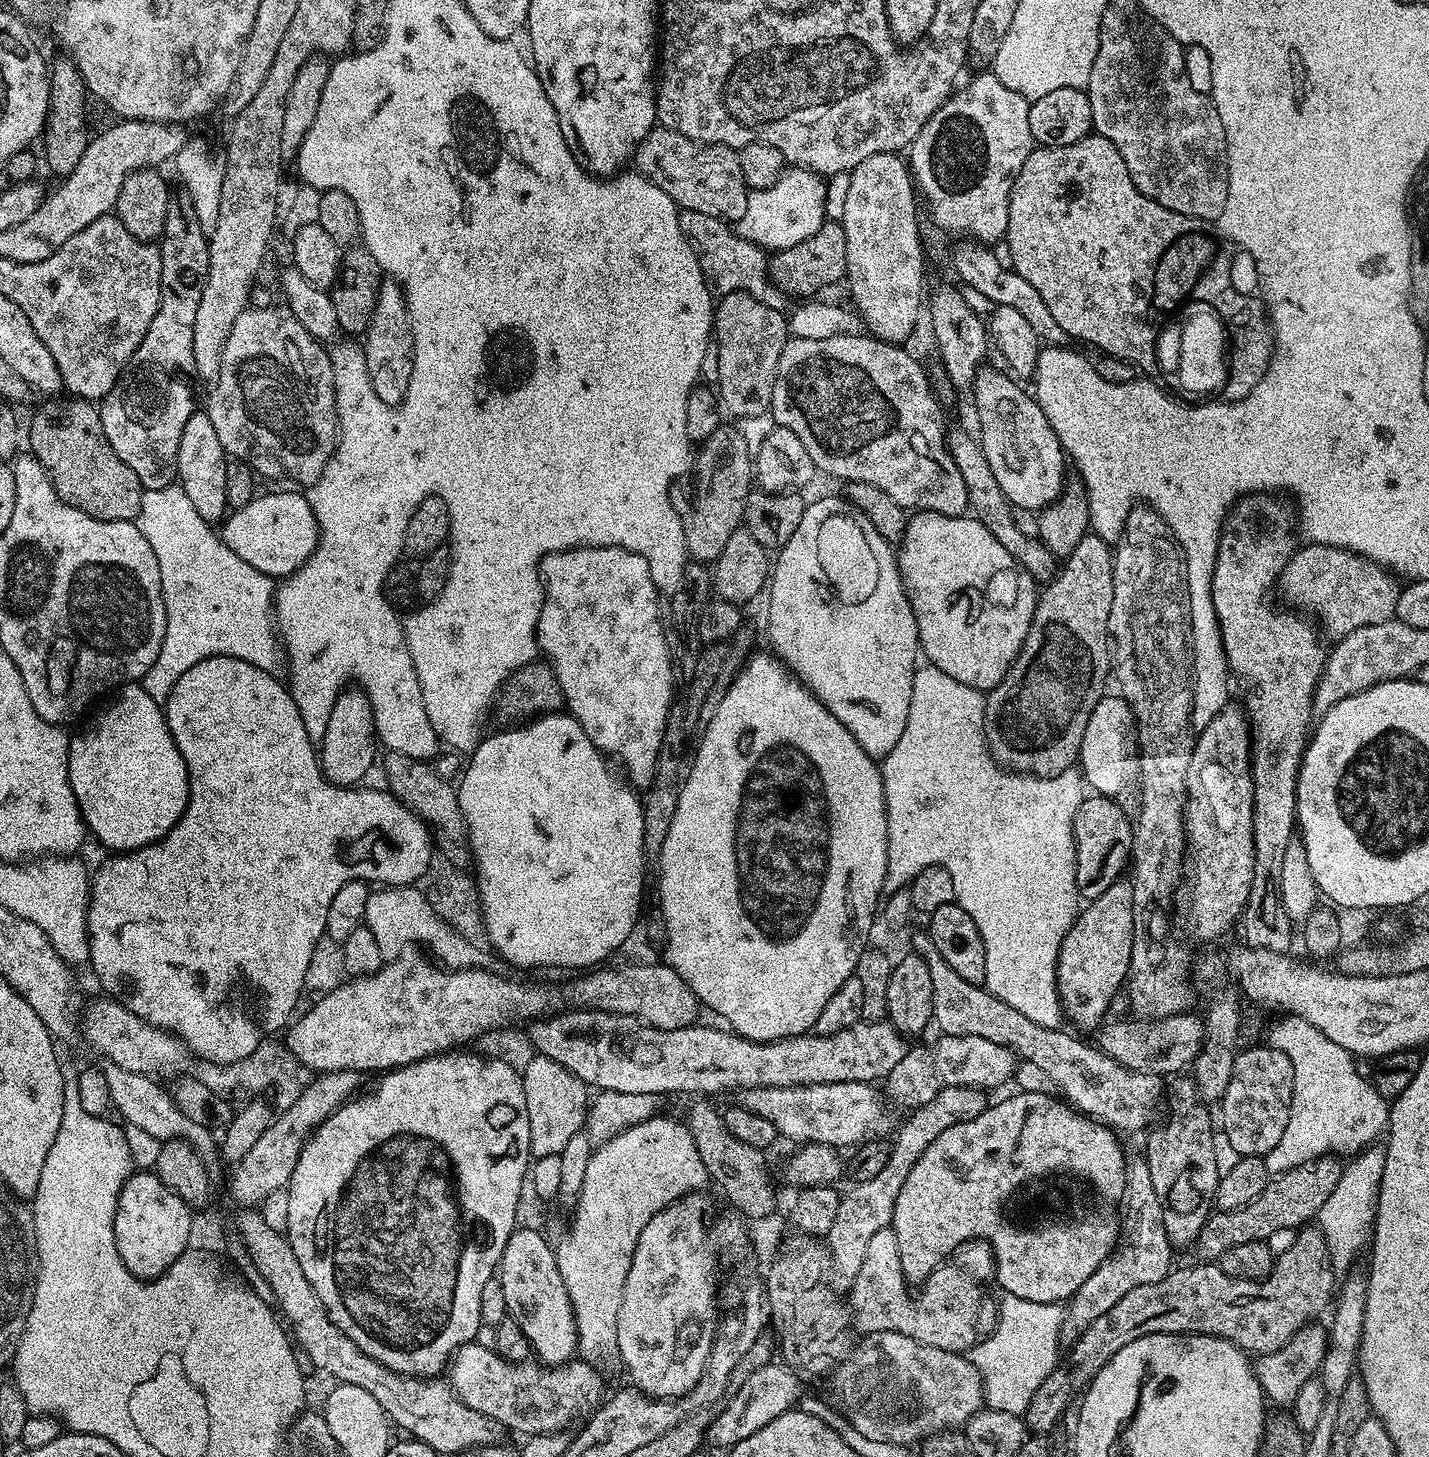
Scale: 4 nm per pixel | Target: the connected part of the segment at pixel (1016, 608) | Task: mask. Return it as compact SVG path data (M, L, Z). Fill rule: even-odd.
M916 510L907 517L904 532L898 541L898 547L895 549L896 568L900 574L900 585L908 587L904 589L907 595L912 592L912 598L909 600L912 607L914 618L917 619L918 638L920 639L920 652L926 657L927 663L932 664L938 670L942 670L942 674L950 674L950 678L954 678L958 682L962 682L971 688L977 688L982 693L989 693L994 686L998 686L998 682L1002 680L1006 674L1006 670L1014 662L1014 658L1020 653L1020 647L1023 640L1020 636L1026 638L1026 634L1030 630L1031 618L1028 612L1034 614L1036 602L1038 599L1038 584L1032 579L1029 572L1024 571L1016 559L1010 554L1010 550L1006 550L1006 546L1002 546L1002 542L998 542L998 538L994 538L994 534L990 534L990 530L986 530L986 526L982 526L982 522L973 520L971 515L947 516L946 514L938 514L937 512L923 512ZM940 568L952 568L952 580L948 580L948 576L944 576L944 572L940 572Z

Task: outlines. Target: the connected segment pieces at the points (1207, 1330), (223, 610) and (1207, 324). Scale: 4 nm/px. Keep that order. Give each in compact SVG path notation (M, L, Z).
M1306 1226L1297 1231L1296 1240L1290 1248L1275 1257L1267 1280L1230 1278L1218 1264L1200 1262L1204 1264L1194 1267L1175 1267L1160 1282L1136 1286L1117 1305L1112 1306L1106 1314L1096 1318L1077 1335L1079 1338L1070 1354L1071 1363L1067 1365L1066 1383L1074 1394L1079 1393L1085 1387L1084 1376L1096 1374L1127 1343L1150 1334L1178 1333L1212 1336L1230 1341L1233 1347L1256 1356L1270 1354L1284 1347L1299 1327L1309 1323L1316 1316L1316 1313L1327 1304L1331 1292L1332 1298L1334 1292L1332 1275L1334 1274L1328 1267L1327 1255L1328 1250L1319 1227Z
M144 491L141 494L144 516L137 514L134 523L136 529L150 542L150 547L158 558L166 610L166 634L154 666L150 666L150 670L144 675L142 683L146 694L150 694L150 698L155 700L167 701L178 678L186 670L190 670L190 666L196 666L198 662L211 656L238 658L242 662L258 666L264 672L275 673L278 640L274 635L274 620L270 615L274 608L273 581L238 558L218 535L217 529L202 520L184 492L149 491L152 496Z
M1192 302L1188 312L1192 317L1183 321L1184 332L1180 335L1178 368L1170 368L1162 373L1163 379L1181 388L1188 396L1208 398L1211 392L1225 387L1230 375L1230 364L1226 356L1226 329L1211 303Z

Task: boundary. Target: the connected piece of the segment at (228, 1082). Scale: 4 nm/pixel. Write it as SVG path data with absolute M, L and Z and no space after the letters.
M288 1019L276 1030L268 1032L261 1041L255 1044L251 1054L229 1060L224 1065L204 1061L200 1057L193 1057L190 1062L190 1076L197 1084L205 1088L205 1091L214 1096L214 1112L212 1124L216 1128L216 1136L223 1138L232 1131L233 1124L240 1120L244 1113L248 1112L250 1104L254 1102L266 1102L268 1110L268 1123L265 1124L265 1134L280 1123L282 1114L302 1098L301 1089L308 1080L304 1080L304 1072L296 1068L296 1060L284 1052L285 1026L289 1026Z

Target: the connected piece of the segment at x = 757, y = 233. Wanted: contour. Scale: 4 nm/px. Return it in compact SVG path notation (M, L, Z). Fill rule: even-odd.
M796 166L785 171L772 192L762 188L749 195L748 209L744 211L744 222L738 235L764 250L771 244L797 244L810 238L826 221L823 182L817 173L807 168Z

